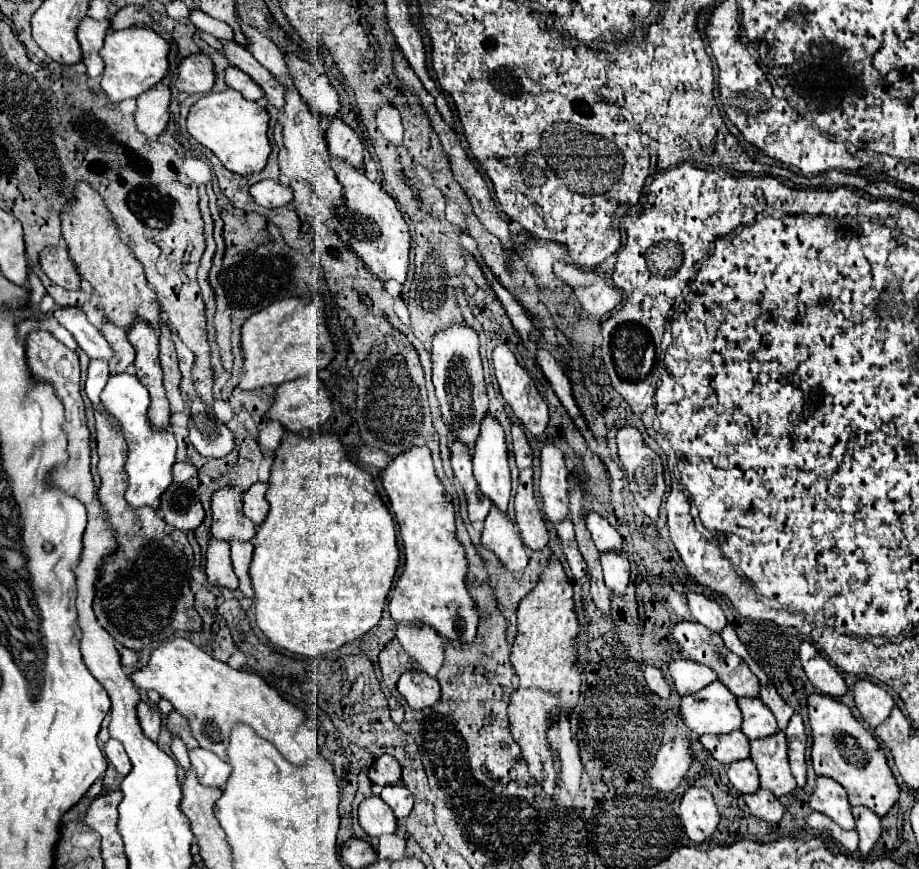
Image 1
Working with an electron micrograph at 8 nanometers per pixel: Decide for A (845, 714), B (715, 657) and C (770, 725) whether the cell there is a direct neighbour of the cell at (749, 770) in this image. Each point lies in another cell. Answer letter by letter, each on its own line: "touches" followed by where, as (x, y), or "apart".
A: apart
B: apart
C: apart

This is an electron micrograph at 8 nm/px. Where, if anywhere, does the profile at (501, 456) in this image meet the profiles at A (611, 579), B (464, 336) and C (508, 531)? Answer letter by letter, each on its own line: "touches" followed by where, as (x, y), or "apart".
A: apart
B: touches (477, 430)
C: touches (499, 507)

